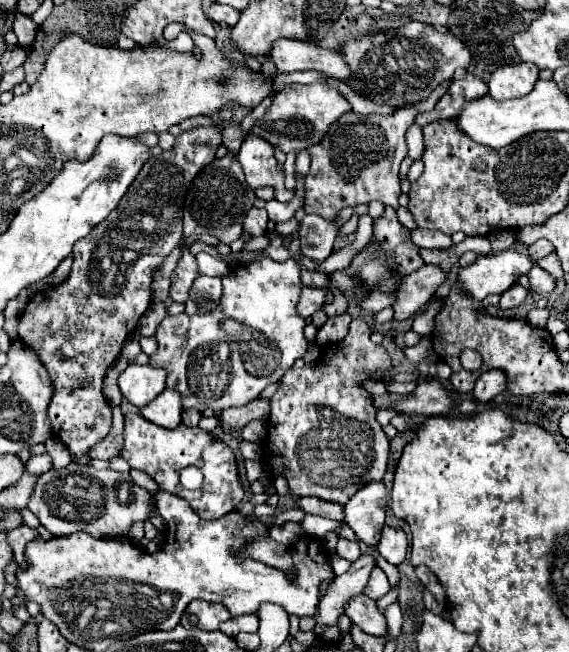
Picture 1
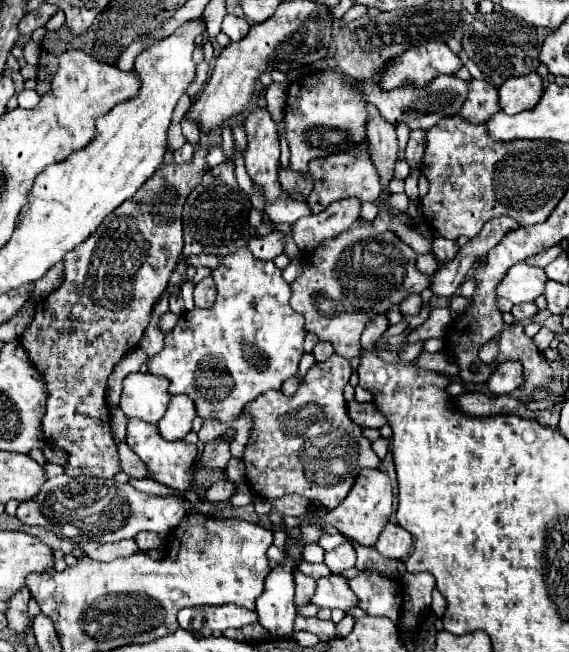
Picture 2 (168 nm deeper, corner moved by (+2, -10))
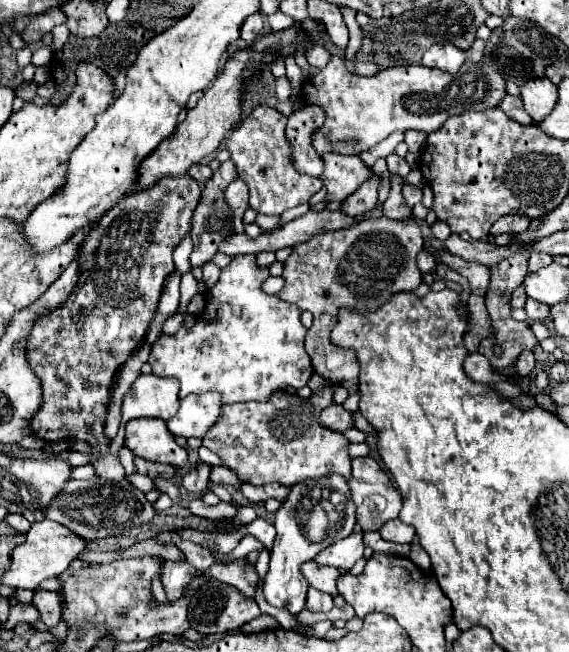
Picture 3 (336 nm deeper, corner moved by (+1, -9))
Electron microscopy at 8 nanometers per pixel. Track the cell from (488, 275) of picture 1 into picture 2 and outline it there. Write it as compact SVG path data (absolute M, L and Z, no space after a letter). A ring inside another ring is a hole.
M518 262L510 268L504 280L498 286L498 296L508 298L514 304L534 302L538 296L544 294L544 286L548 282L544 268L528 266L526 262Z

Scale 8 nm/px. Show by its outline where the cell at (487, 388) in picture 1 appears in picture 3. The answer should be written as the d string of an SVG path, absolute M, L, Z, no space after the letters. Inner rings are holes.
M523 351L515 363L515 375L529 377L533 369L535 369L535 355L531 351Z

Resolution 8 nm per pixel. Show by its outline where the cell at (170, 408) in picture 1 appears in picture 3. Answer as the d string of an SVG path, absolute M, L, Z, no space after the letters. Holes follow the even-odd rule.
M217 393L187 395L181 399L177 415L167 421L167 427L175 437L203 437L205 429L213 425L219 413L221 399L217 397Z

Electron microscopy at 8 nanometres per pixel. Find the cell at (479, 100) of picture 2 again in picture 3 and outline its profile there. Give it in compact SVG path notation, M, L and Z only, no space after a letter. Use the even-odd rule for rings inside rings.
M507 95L505 99L501 99L499 109L501 109L507 117L511 117L511 119L519 121L521 125L531 125L531 123L533 123L533 119L525 113L525 109L521 109L521 99L519 99L519 97Z

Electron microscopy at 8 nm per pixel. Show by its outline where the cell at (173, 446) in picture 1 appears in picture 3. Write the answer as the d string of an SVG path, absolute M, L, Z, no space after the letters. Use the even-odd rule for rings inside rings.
M147 417L141 421L129 421L125 427L125 445L133 451L133 455L147 461L167 463L173 467L187 465L189 453L175 443L175 437L169 433L165 421Z

